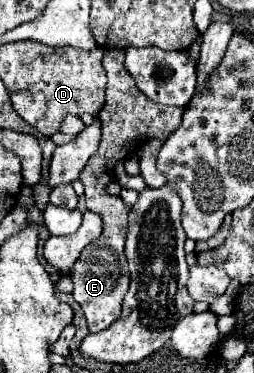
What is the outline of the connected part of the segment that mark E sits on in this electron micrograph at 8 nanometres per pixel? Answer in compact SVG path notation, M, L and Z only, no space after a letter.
M106 49L102 59L104 71L108 75L106 85L106 105L98 113L100 125L102 125L102 139L98 151L90 157L88 165L80 173L80 181L84 183L86 207L102 217L104 229L102 235L84 247L80 259L70 269L72 281L74 281L74 299L80 303L90 333L98 333L106 327L110 327L122 311L122 299L130 285L130 271L128 261L124 255L124 241L128 233L128 211L130 207L118 199L112 197L106 187L110 181L114 181L114 165L120 159L126 159L134 155L134 151L140 147L140 143L146 143L152 137L164 137L164 133L174 131L182 121L182 107L164 107L140 93L136 89L136 83L132 75L124 69L124 49Z

